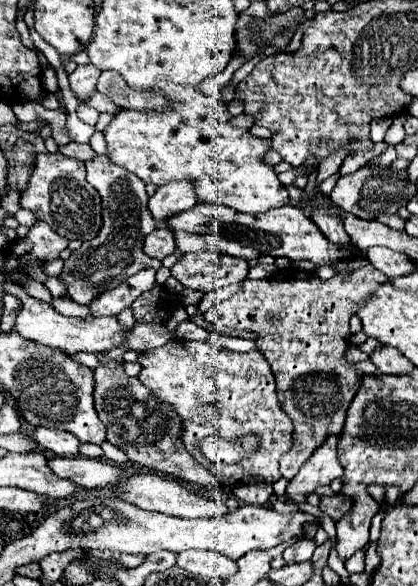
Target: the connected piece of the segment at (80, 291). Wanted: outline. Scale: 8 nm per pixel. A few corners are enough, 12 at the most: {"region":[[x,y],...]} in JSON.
{"region":[[108,156],[86,164],[102,230],[64,262],[66,296],[88,304],[162,266],[144,182]]}

